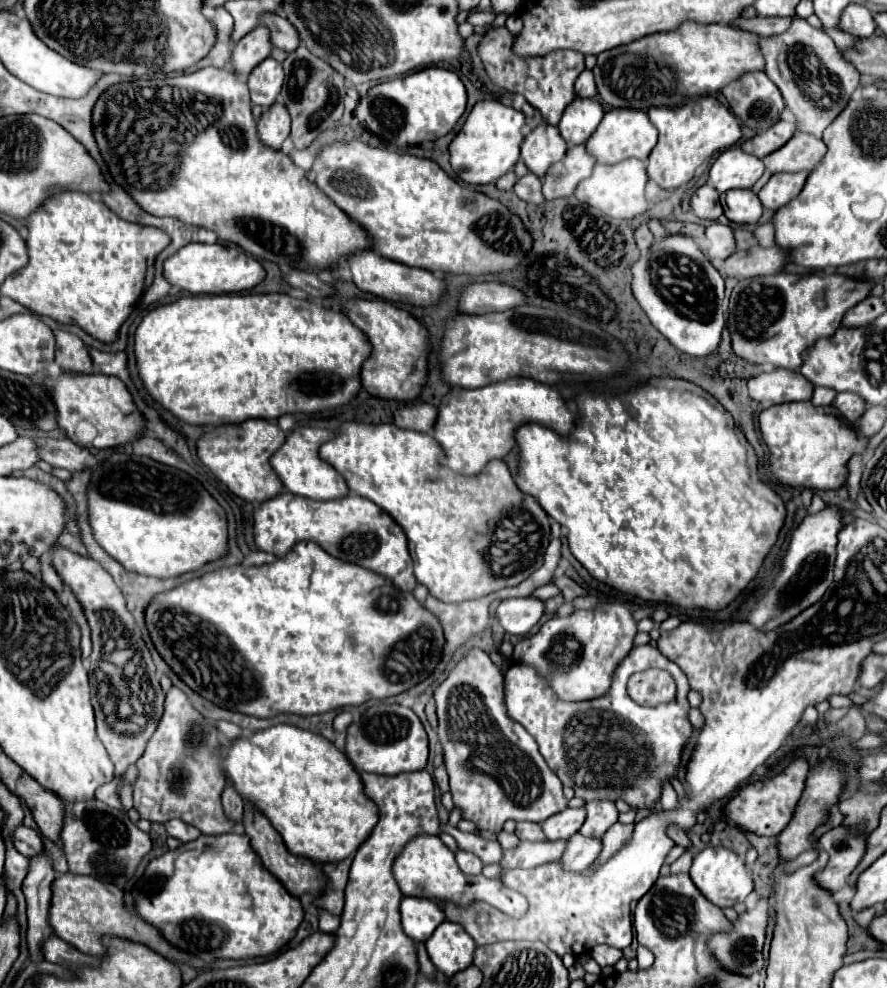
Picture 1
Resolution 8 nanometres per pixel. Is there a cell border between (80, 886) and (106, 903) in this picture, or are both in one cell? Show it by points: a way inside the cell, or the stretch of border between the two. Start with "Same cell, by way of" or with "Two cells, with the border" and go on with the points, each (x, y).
Same cell, by way of (96, 887)

